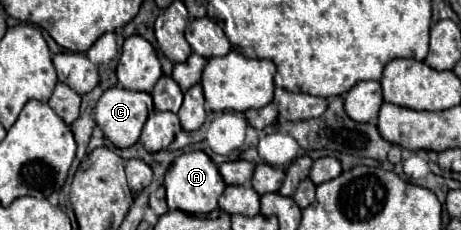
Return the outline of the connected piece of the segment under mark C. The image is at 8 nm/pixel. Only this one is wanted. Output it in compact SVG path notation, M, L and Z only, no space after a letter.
M116 85L106 89L98 99L94 121L116 147L132 147L140 139L144 121L153 110L152 105L148 93Z

